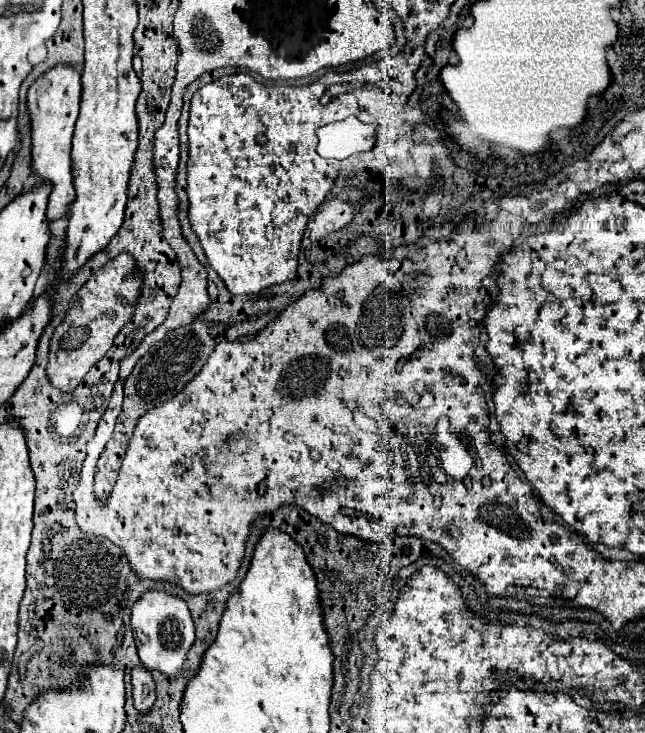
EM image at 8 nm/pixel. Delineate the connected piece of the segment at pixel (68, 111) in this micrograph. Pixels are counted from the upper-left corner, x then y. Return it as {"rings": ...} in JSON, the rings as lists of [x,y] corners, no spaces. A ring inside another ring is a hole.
{"rings":[[[54,66],[44,76],[40,76],[30,88],[26,96],[26,106],[30,114],[30,136],[32,136],[32,162],[30,168],[36,176],[52,186],[48,196],[48,222],[62,218],[68,212],[68,204],[72,204],[74,186],[72,186],[72,168],[70,168],[70,148],[72,148],[72,132],[80,112],[80,74],[72,66]]]}

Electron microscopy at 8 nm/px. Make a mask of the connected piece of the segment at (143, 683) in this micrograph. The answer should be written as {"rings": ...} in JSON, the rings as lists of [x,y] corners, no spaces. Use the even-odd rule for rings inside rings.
{"rings":[[[140,666],[132,670],[132,686],[134,686],[134,706],[140,714],[150,712],[154,700],[156,700],[156,686],[150,676],[150,672]]]}

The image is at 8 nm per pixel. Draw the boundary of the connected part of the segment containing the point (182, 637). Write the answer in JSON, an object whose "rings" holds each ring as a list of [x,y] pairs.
{"rings":[[[148,592],[132,606],[132,630],[142,664],[166,676],[176,676],[196,638],[186,602],[166,592]]]}

